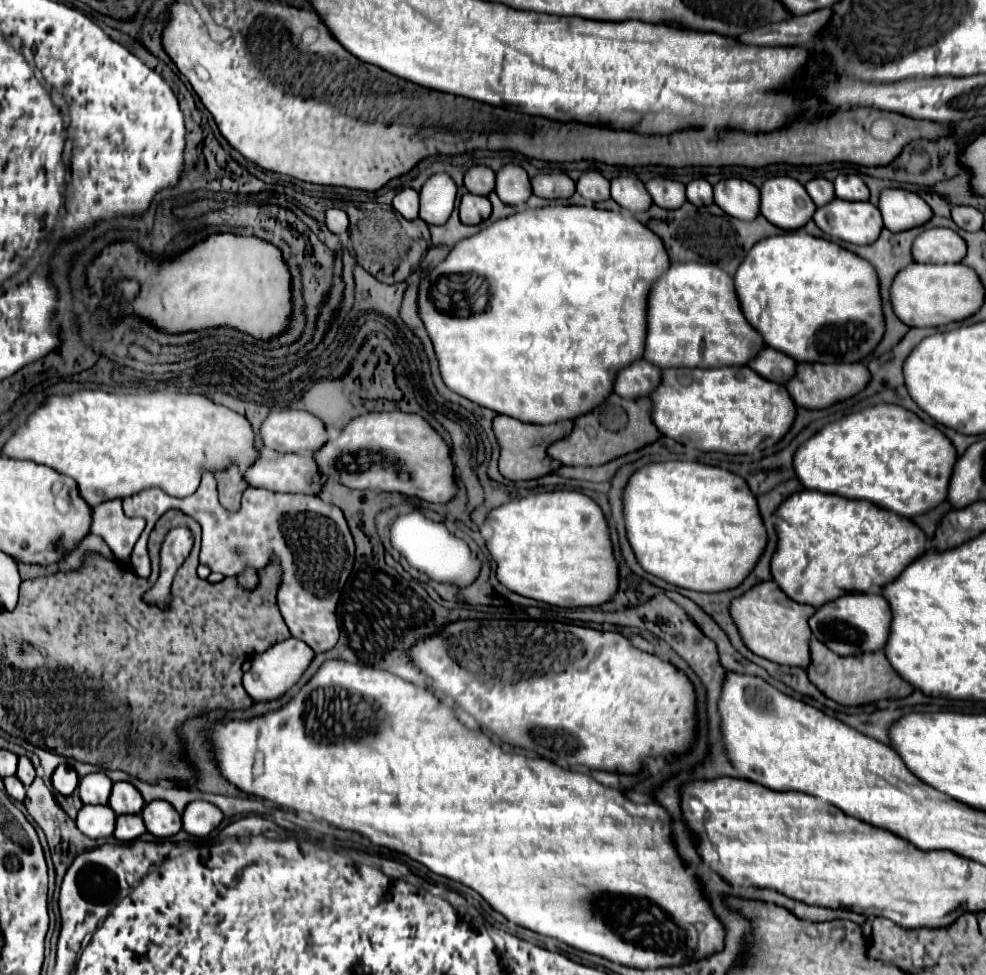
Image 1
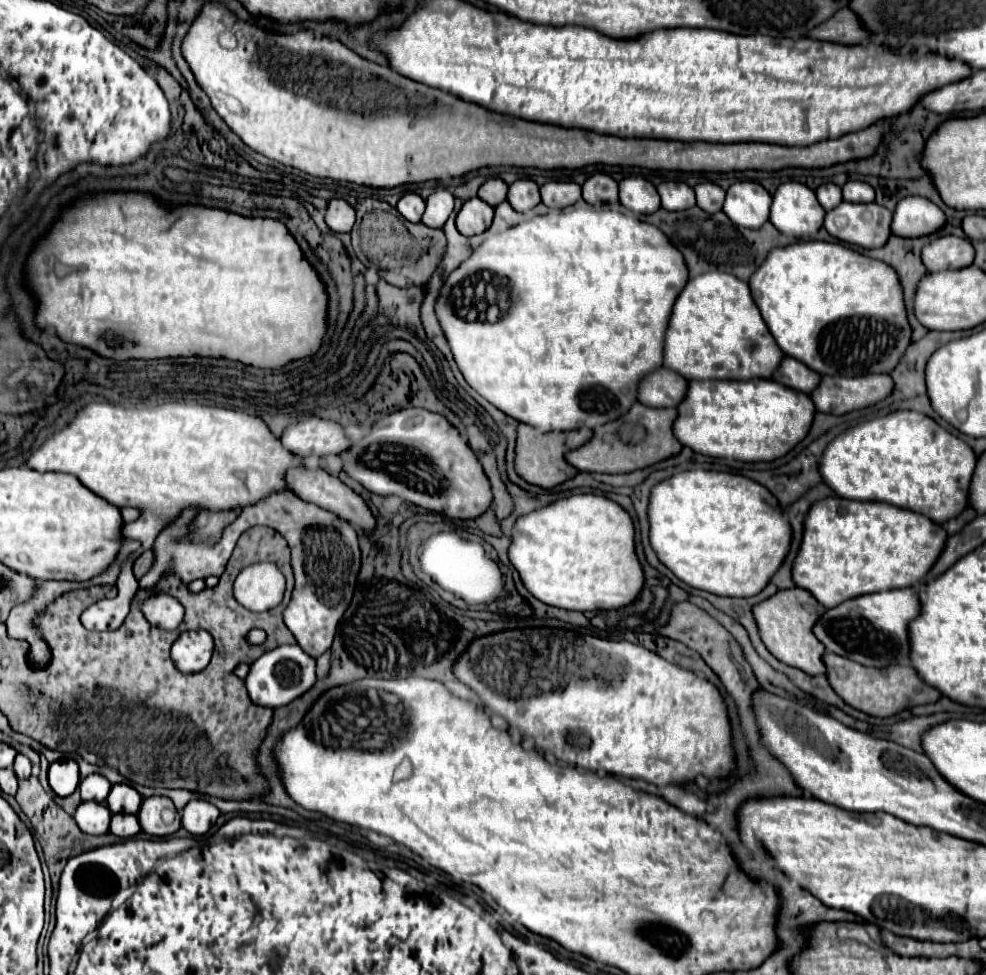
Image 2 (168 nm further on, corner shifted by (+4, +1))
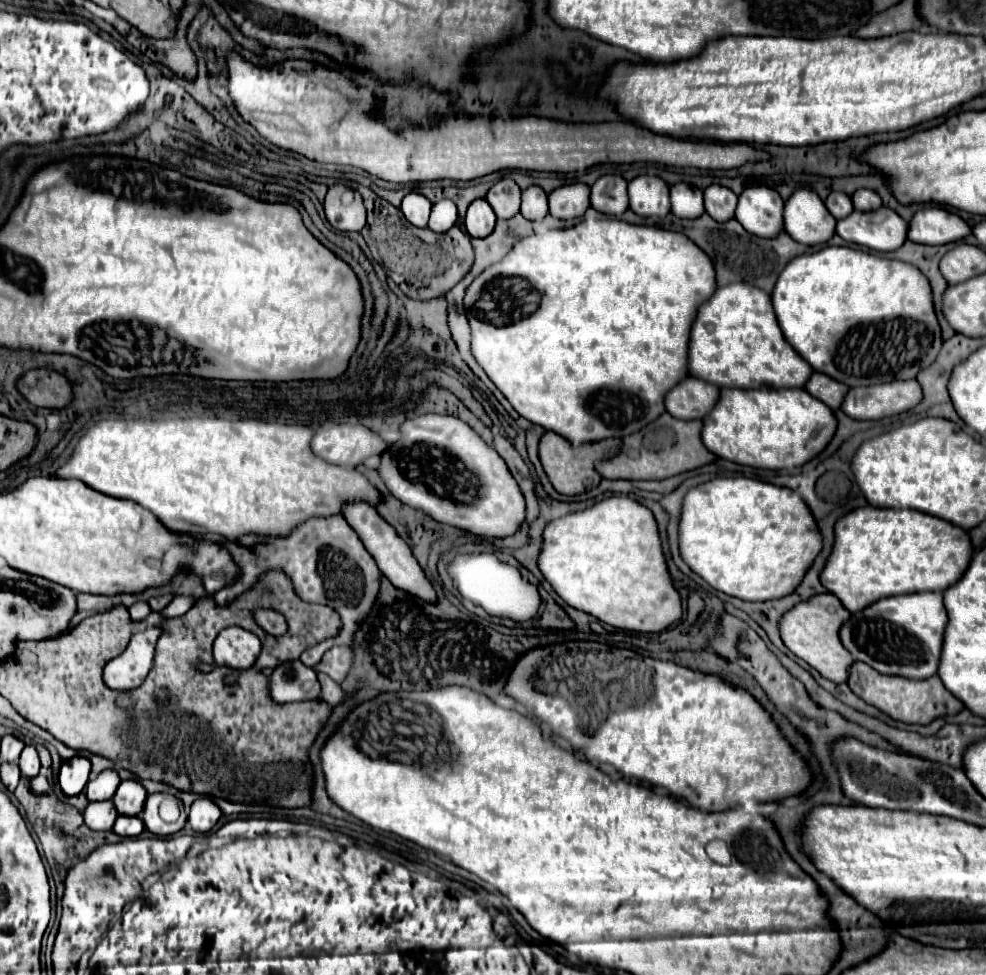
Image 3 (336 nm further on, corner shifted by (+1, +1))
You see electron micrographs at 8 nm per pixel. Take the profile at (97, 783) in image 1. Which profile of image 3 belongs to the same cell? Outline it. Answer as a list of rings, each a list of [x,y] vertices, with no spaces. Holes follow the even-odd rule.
[[[103,770],[95,780],[89,780],[89,784],[85,786],[87,798],[93,800],[111,800],[117,786],[119,786],[121,778],[115,770]]]

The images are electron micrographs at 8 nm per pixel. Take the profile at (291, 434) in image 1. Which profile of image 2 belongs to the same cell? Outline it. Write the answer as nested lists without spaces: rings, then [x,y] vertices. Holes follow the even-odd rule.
[[[308,416],[300,422],[288,424],[280,436],[280,442],[284,448],[288,448],[288,452],[300,458],[310,454],[340,454],[350,446],[350,440],[344,436],[340,424],[318,416]]]

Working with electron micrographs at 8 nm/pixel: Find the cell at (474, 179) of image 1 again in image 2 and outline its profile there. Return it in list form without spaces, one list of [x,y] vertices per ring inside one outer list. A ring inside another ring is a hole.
[[[488,178],[478,188],[478,198],[482,198],[484,202],[488,202],[490,206],[496,206],[502,200],[506,200],[506,188],[508,188],[508,184],[504,180],[500,180],[500,178]]]

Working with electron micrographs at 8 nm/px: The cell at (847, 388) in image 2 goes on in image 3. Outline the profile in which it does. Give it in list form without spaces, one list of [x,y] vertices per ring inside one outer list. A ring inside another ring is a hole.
[[[895,380],[889,384],[851,388],[843,412],[855,420],[881,420],[915,408],[923,400],[917,380]]]

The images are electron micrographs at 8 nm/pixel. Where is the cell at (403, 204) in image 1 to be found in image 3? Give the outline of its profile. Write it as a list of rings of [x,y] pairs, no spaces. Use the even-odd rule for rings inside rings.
[[[411,192],[411,194],[407,194],[407,196],[403,198],[401,212],[405,214],[405,218],[407,218],[413,226],[425,228],[425,226],[427,226],[427,220],[429,220],[429,212],[431,212],[431,202],[429,202],[423,194]]]

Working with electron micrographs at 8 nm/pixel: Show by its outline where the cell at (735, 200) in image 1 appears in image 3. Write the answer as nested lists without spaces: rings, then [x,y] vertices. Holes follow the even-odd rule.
[[[749,186],[739,196],[735,218],[755,236],[771,238],[783,230],[783,198],[767,186]]]

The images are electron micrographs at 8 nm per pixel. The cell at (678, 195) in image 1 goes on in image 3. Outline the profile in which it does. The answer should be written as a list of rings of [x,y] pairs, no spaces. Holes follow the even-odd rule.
[[[679,182],[671,186],[671,212],[677,218],[695,218],[705,212],[703,192],[695,186]]]

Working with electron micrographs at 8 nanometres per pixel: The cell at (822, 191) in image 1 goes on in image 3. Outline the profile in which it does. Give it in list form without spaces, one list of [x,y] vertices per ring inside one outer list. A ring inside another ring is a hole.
[[[831,192],[825,206],[837,220],[841,220],[841,218],[845,218],[845,216],[849,216],[853,212],[853,202],[843,192]]]

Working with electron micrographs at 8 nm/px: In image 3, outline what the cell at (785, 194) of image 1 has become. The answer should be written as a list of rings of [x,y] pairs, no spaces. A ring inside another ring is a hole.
[[[797,190],[785,202],[785,232],[799,244],[825,244],[835,234],[837,220],[811,190]]]

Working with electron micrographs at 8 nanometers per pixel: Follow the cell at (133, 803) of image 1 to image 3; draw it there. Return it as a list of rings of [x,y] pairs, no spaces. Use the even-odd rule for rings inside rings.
[[[123,780],[113,796],[113,804],[123,816],[137,816],[145,806],[147,792],[137,780]]]

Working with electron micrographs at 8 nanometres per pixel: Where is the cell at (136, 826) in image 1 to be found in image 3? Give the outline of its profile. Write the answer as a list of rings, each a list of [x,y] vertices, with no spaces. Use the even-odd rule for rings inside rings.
[[[119,816],[115,826],[113,826],[113,832],[119,834],[119,836],[129,836],[129,838],[135,838],[143,832],[143,820],[139,816]]]

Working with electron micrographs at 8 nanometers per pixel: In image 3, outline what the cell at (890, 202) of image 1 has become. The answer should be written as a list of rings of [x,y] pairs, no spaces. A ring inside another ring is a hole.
[[[931,206],[913,216],[907,236],[919,244],[951,244],[969,234],[969,224],[957,214],[949,214],[937,206]]]

